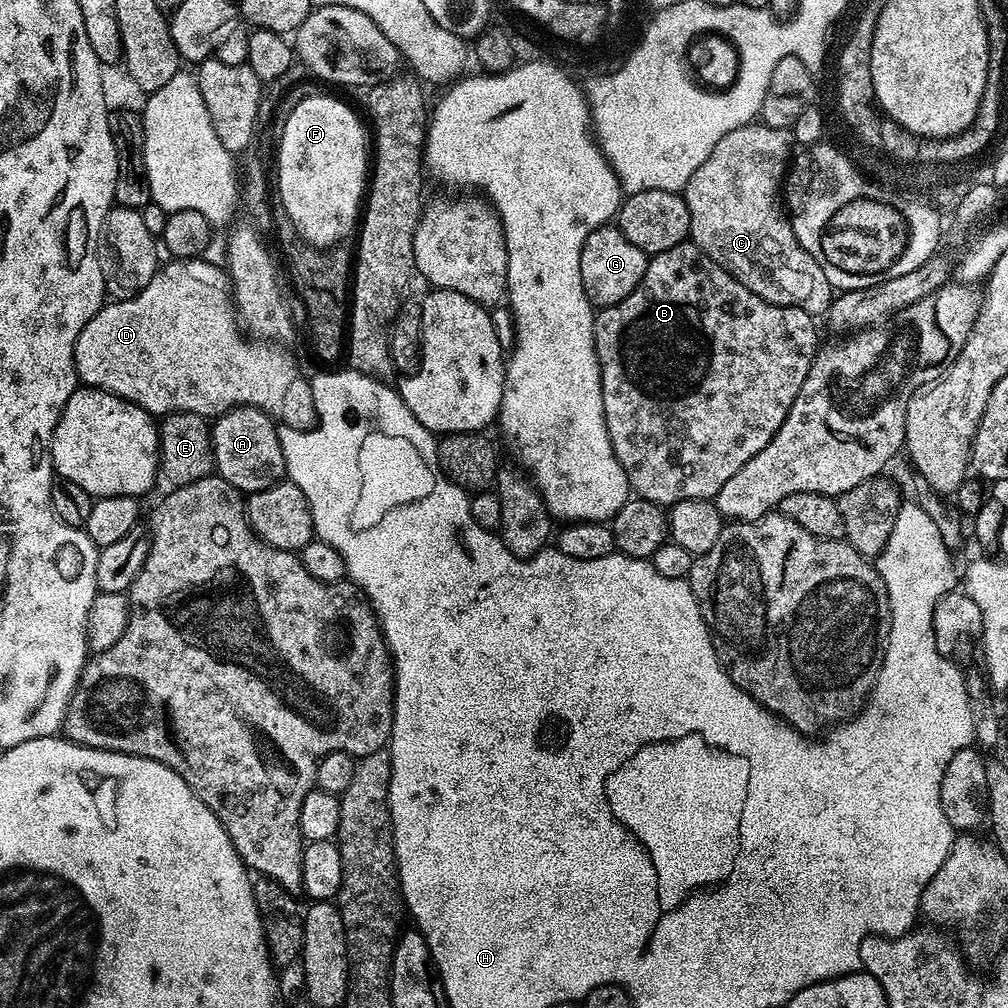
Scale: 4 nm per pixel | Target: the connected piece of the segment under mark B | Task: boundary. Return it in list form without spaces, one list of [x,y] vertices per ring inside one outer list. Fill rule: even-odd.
[[[691,242],[679,244],[668,252],[651,257],[646,274],[636,289],[622,298],[622,302],[599,309],[595,313],[594,323],[604,421],[612,449],[626,474],[629,489],[639,499],[661,506],[671,506],[683,500],[715,498],[722,486],[726,486],[726,482],[730,482],[730,478],[734,478],[734,474],[738,474],[738,470],[742,470],[742,466],[746,466],[746,462],[750,462],[750,458],[754,458],[754,454],[758,454],[758,450],[765,448],[774,434],[778,434],[786,414],[790,414],[790,406],[794,406],[794,398],[798,398],[798,390],[802,390],[802,382],[806,382],[806,374],[818,351],[817,321],[809,312],[801,308],[783,308],[758,298],[758,294],[746,290],[742,282],[738,282],[721,264],[711,260],[697,244]]]

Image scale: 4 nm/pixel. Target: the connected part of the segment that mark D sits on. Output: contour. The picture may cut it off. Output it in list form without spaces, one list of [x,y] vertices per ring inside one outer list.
[[[197,258],[195,260],[173,259],[172,264],[160,266],[156,273],[144,289],[129,295],[127,298],[116,298],[118,300],[105,303],[104,307],[86,322],[82,334],[78,334],[76,339],[76,349],[74,350],[74,362],[76,363],[76,375],[81,385],[89,388],[100,388],[104,392],[113,392],[115,396],[121,396],[131,404],[137,404],[140,408],[163,418],[169,412],[189,412],[198,414],[205,418],[215,418],[221,416],[223,412],[230,411],[231,408],[238,408],[241,404],[251,408],[261,408],[267,416],[279,422],[285,428],[298,428],[307,430],[316,424],[316,407],[312,397],[312,385],[302,373],[296,369],[296,360],[287,352],[287,347],[276,342],[253,342],[242,331],[237,319],[234,301],[230,295],[230,284],[223,275],[216,273],[216,268],[212,264],[207,264],[207,259]]]

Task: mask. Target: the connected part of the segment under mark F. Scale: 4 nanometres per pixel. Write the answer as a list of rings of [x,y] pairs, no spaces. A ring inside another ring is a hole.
[[[308,96],[305,100],[300,100],[292,108],[292,113],[284,120],[284,129],[280,132],[280,153],[276,156],[276,180],[274,176],[274,184],[280,187],[279,207],[286,210],[286,214],[290,218],[290,222],[294,222],[294,226],[298,230],[298,234],[308,244],[313,244],[316,248],[331,248],[339,245],[343,236],[348,236],[357,231],[358,217],[362,212],[362,201],[366,196],[366,181],[370,176],[370,140],[366,135],[366,128],[360,125],[360,120],[356,117],[356,112],[348,104],[343,104],[340,100],[335,100],[332,96]]]

